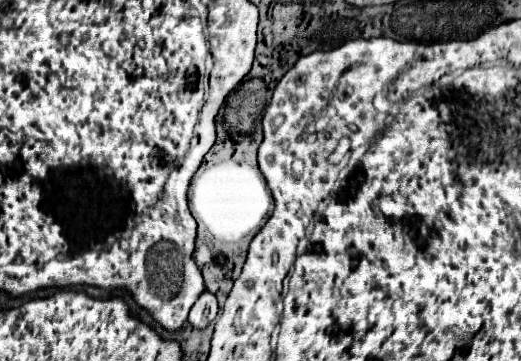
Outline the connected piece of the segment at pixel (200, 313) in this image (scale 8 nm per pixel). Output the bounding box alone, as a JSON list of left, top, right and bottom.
[188,290,218,328]

